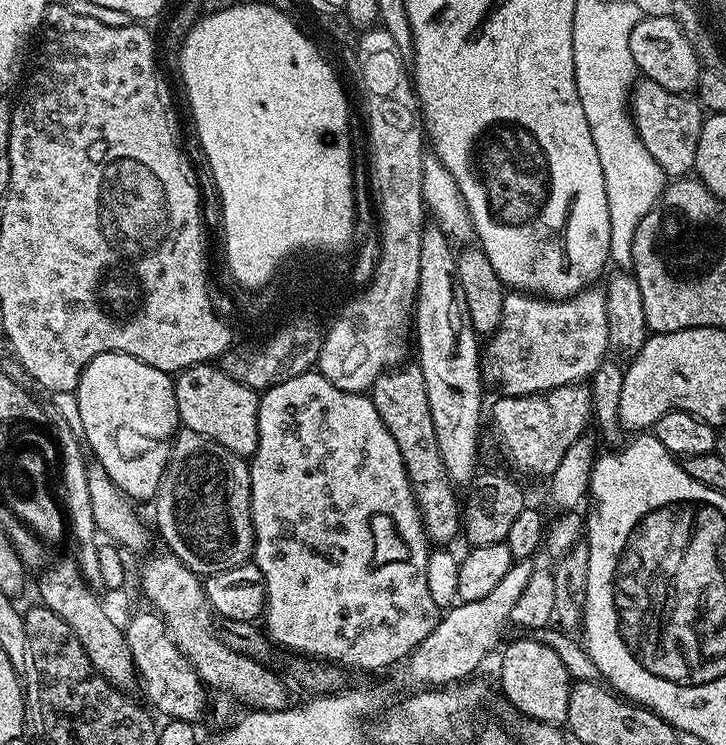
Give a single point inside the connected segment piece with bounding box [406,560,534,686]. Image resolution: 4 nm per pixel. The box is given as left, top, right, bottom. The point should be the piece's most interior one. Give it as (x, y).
(464, 637)

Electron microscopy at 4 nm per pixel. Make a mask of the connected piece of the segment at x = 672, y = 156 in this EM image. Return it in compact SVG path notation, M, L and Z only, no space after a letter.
M640 78L632 89L630 111L638 134L654 162L658 162L669 177L687 177L696 166L698 134L702 134L704 125L705 113L699 103L691 95L671 92L658 86L658 82Z

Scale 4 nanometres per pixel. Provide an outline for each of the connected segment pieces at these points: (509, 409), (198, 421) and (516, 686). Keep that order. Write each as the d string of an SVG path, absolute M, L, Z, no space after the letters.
M587 383L558 386L534 396L505 396L492 408L492 424L506 455L516 468L532 476L550 478L562 462L562 454L589 431L593 419L592 394Z
M212 362L185 368L175 377L175 382L174 398L178 400L178 414L183 427L218 442L218 446L226 446L234 454L252 457L258 446L260 396L257 389L238 382L223 367Z
M531 638L512 640L506 644L503 645L504 653L503 648L499 653L500 688L505 698L527 719L563 725L568 718L573 681L566 666L562 666L562 658L558 658L550 646L542 646L542 642Z

